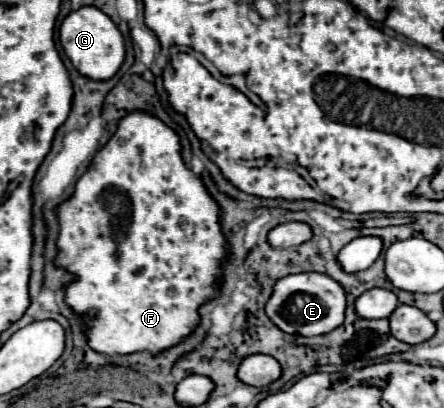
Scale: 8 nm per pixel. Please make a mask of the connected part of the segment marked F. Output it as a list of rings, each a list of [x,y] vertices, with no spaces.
[[[132,112],[120,120],[116,134],[96,154],[88,172],[76,182],[74,196],[58,206],[58,220],[60,252],[56,264],[76,276],[66,288],[66,302],[78,316],[90,316],[90,320],[86,320],[86,334],[90,348],[96,352],[162,352],[196,328],[196,308],[218,294],[212,282],[220,276],[218,260],[222,260],[222,252],[226,252],[226,240],[218,224],[218,204],[204,188],[200,176],[184,166],[176,132],[156,116]]]

